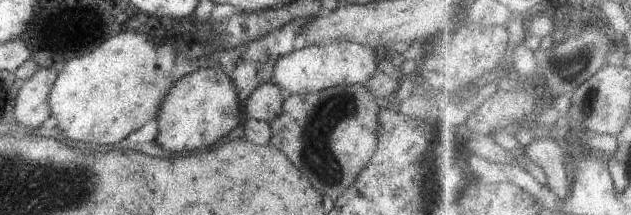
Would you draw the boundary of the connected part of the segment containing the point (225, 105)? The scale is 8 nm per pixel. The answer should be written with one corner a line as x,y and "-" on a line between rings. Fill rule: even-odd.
212,67
183,75
165,96
156,123
157,145
174,154
210,148
216,140
224,138
243,120
237,86
221,70

